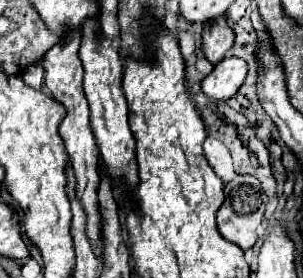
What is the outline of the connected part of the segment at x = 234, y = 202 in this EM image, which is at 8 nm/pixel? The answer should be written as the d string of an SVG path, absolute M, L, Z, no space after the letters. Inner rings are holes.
M239 175L231 183L227 183L223 191L225 191L225 203L221 205L221 209L217 213L219 233L227 241L239 245L243 251L245 249L251 249L255 245L255 241L259 239L257 231L261 227L263 211L265 211L265 193L261 189L261 183L255 177L251 177L251 175ZM247 191L255 191L255 195L253 193L247 193Z

